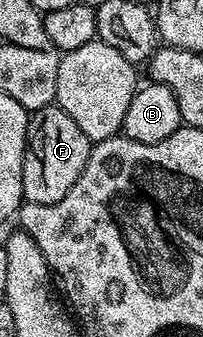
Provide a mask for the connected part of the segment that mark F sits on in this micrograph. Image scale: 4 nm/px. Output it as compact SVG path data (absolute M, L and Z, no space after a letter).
M53 103L35 110L28 123L28 147L24 150L24 166L22 167L22 191L27 203L53 205L78 183L78 175L88 162L93 142L82 135L78 123L66 115L60 106Z

